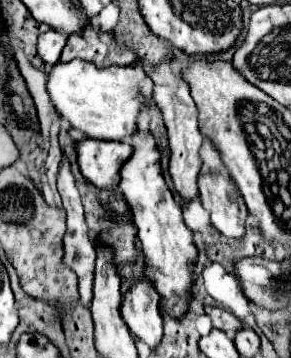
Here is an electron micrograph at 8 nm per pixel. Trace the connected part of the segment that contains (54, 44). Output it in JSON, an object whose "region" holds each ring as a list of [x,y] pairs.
{"region":[[[49,29],[47,33],[41,33],[39,43],[37,43],[37,51],[39,51],[39,57],[43,59],[43,63],[55,65],[59,61],[59,55],[61,55],[65,43],[67,43],[67,37],[53,31],[53,29]]]}

